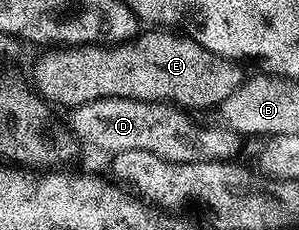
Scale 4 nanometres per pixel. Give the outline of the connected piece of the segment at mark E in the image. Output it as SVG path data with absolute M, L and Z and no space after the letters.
M146 30L130 43L111 48L58 46L43 52L46 53L34 68L34 80L38 83L36 92L51 105L63 104L67 110L108 98L168 104L175 109L214 110L228 98L228 94L237 90L244 79L244 73L235 61L205 52L189 36L170 30Z

